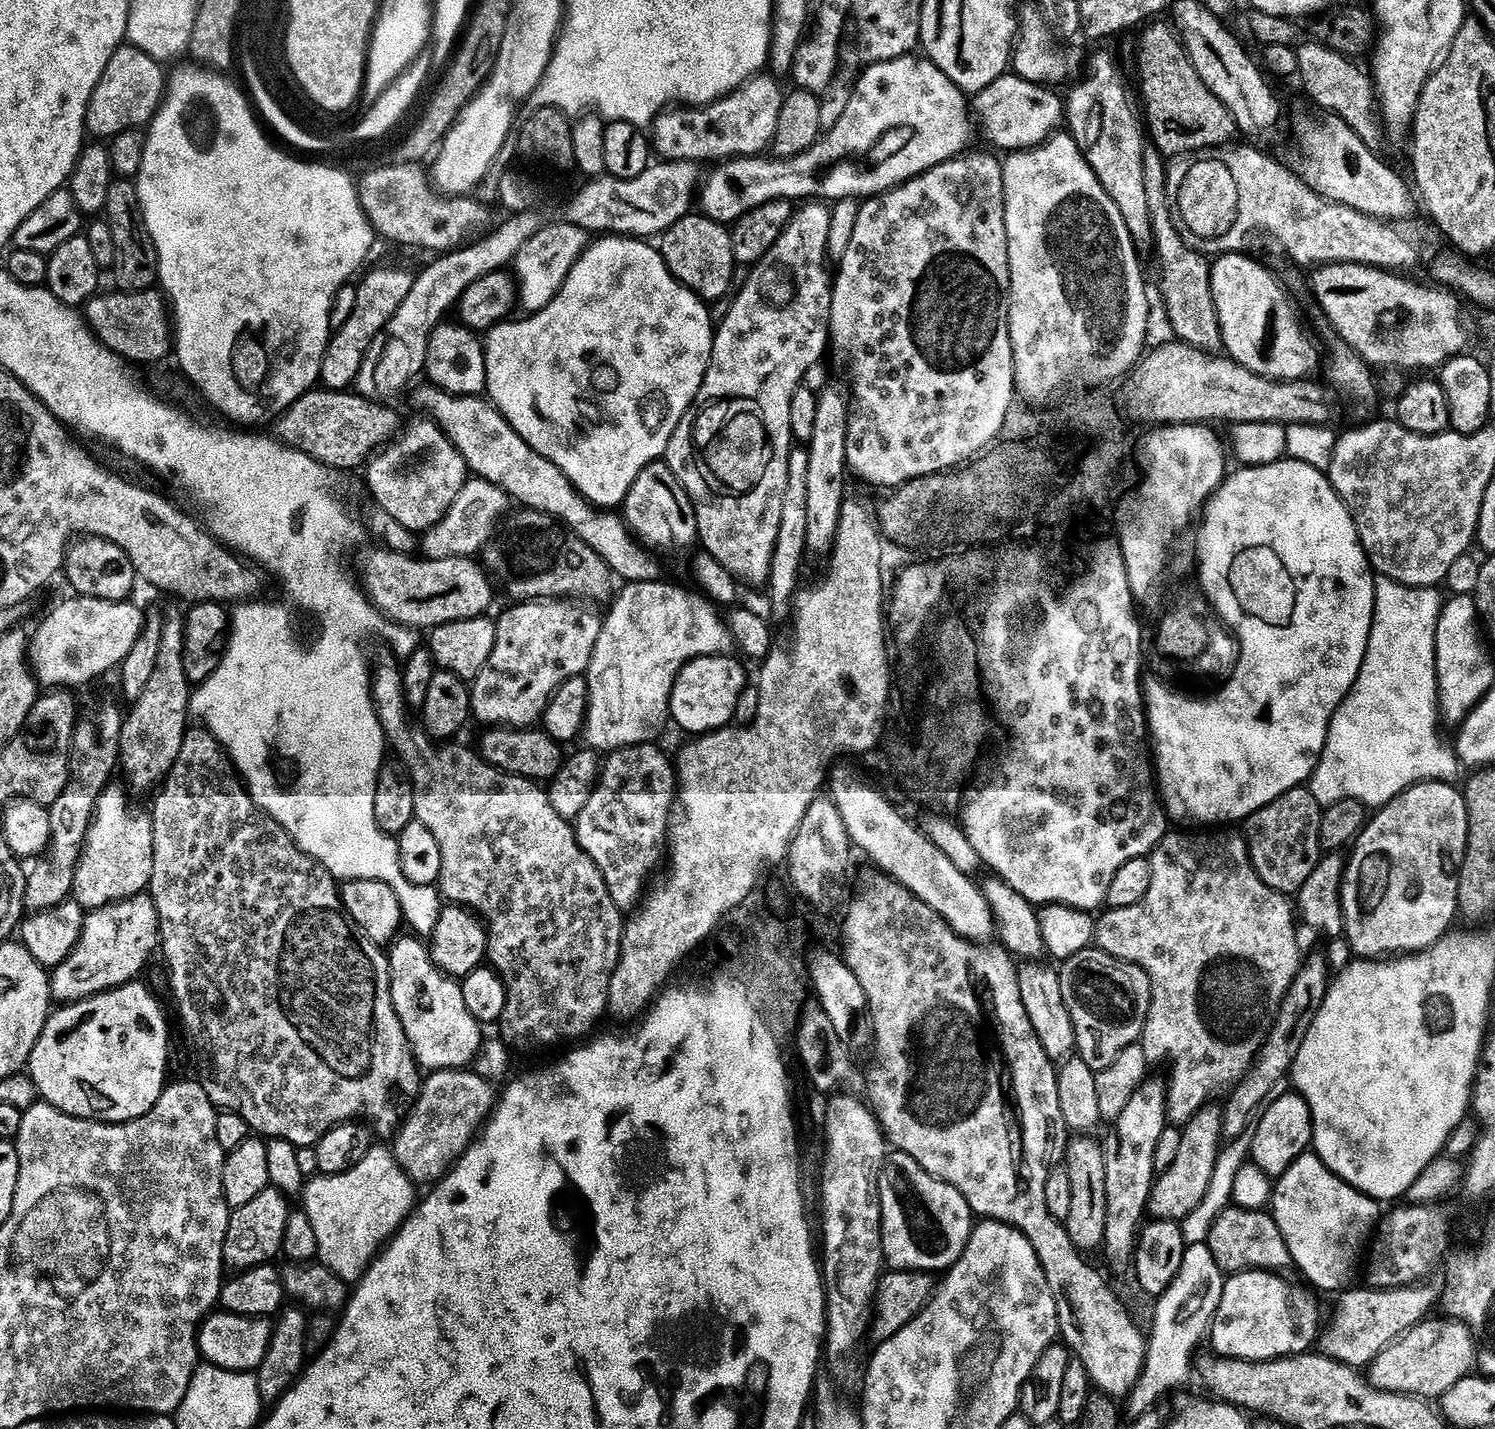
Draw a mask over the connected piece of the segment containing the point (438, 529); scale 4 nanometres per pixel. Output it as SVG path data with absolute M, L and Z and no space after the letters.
M470 478L462 486L458 498L454 498L454 506L450 506L442 522L434 525L429 532L423 533L423 555L429 560L441 560L463 556L472 558L483 553L488 541L496 535L502 521L509 515L508 504L510 505L510 497L497 484Z

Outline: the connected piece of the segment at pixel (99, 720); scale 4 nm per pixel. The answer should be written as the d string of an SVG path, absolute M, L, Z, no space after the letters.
M100 704L76 721L71 750L68 785L57 801L50 805L52 840L48 849L33 863L25 882L24 907L29 913L45 912L72 896L75 871L83 854L99 796L113 783L120 759L120 735L125 717L112 704Z

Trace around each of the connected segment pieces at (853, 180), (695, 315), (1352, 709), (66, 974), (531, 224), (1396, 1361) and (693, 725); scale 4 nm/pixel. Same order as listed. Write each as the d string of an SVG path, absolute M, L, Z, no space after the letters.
M896 56L890 61L867 65L852 88L852 96L846 99L845 110L838 124L795 159L746 156L713 167L716 169L709 176L707 174L703 177L698 188L699 211L722 225L732 226L748 212L772 201L808 202L819 198L824 202L835 202L842 199L875 198L942 162L964 155L973 147L974 120L970 115L969 101L965 93L954 86L954 82L950 82L950 78L946 78L946 74L942 74L931 60L917 56Z
M601 235L593 239L570 270L562 290L558 290L558 294L542 311L533 312L524 318L528 320L512 318L507 322L497 323L488 329L482 340L486 354L487 399L535 452L554 462L554 466L558 466L558 470L562 470L562 474L570 478L570 482L587 498L589 504L594 504L601 510L619 509L640 471L663 457L674 430L678 430L678 422L682 422L682 418L696 401L698 390L706 378L712 353L714 319L708 313L709 305L695 296L687 286L676 281L659 251L650 245L652 244L643 239L622 235Z
M1381 575L1375 577L1375 582L1375 612L1367 652L1354 686L1332 715L1324 749L1320 751L1320 759L1310 777L1312 794L1322 806L1342 802L1343 799L1356 799L1369 809L1379 810L1415 784L1427 784L1429 780L1451 781L1451 776L1458 769L1453 753L1444 749L1436 733L1436 723L1440 724L1442 719L1438 711L1435 670L1436 630L1431 624L1441 614L1446 596L1436 586L1408 588Z
M141 894L129 900L89 911L78 946L57 968L51 969L52 998L57 1005L77 1004L123 984L141 979L140 971L161 947L160 919L151 895Z
M538 211L519 212L507 217L506 222L481 237L482 240L439 255L433 259L436 261L430 263L420 274L417 273L410 293L399 304L384 331L375 336L364 355L354 383L357 395L368 400L390 402L410 381L424 372L429 338L437 325L445 319L444 314L457 305L463 292L472 283L492 272L503 271L515 261L522 246L548 222L548 218Z
M1429 1318L1415 1324L1409 1332L1396 1339L1386 1350L1378 1354L1366 1372L1366 1379L1373 1387L1383 1392L1393 1392L1408 1396L1416 1396L1427 1402L1439 1401L1440 1397L1450 1390L1450 1386L1458 1386L1462 1378L1466 1378L1476 1368L1476 1353L1478 1345L1472 1337L1472 1332L1465 1324L1451 1318Z
M731 655L698 657L677 674L669 702L671 723L690 734L703 734L727 728L736 716L740 695L748 684L744 668Z

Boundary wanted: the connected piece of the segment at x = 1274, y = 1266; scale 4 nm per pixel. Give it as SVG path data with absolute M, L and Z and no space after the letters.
M1227 1207L1214 1222L1206 1243L1224 1274L1249 1270L1280 1274L1285 1271L1283 1268L1293 1267L1292 1255L1281 1231L1278 1230L1272 1216L1261 1209Z

